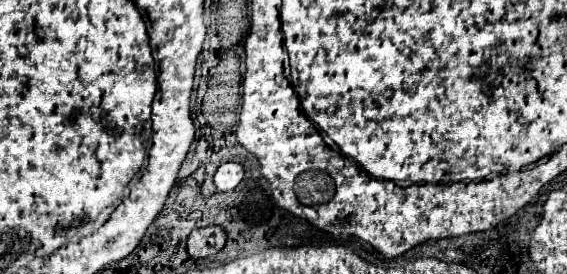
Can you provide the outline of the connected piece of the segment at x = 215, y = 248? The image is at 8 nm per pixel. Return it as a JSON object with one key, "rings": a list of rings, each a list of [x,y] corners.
{"rings":[[[202,227],[194,229],[188,237],[188,255],[190,257],[208,257],[218,253],[226,243],[226,233],[222,227]]]}

